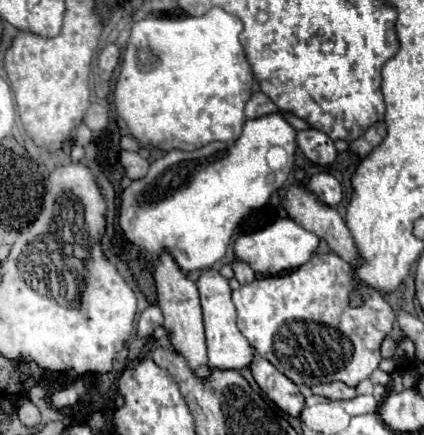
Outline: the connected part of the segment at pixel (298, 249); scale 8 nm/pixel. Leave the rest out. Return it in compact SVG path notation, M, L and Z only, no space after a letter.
M286 217L286 219L274 221L264 231L250 233L250 235L240 235L236 239L236 243L234 243L234 257L236 257L236 261L248 263L256 273L278 275L282 271L298 269L300 265L304 265L312 257L312 253L316 251L318 241L320 239L314 233L306 231L296 221L292 221L290 217Z

